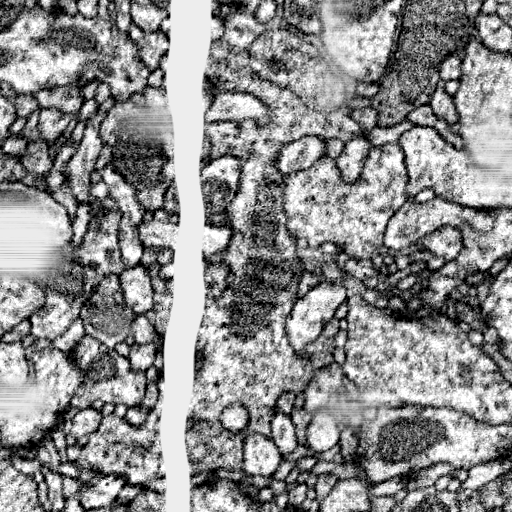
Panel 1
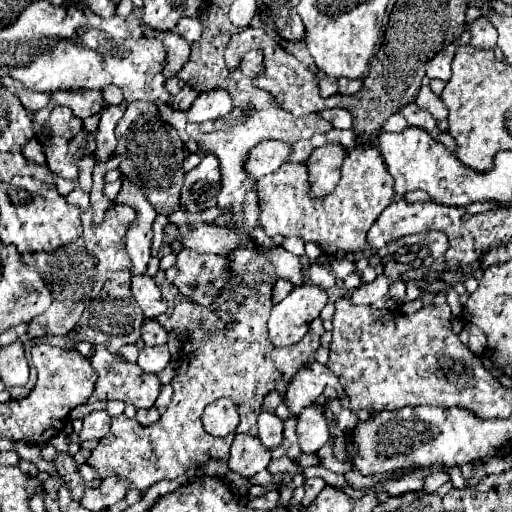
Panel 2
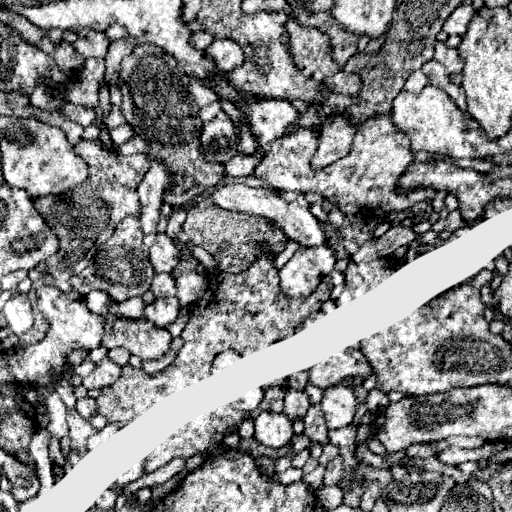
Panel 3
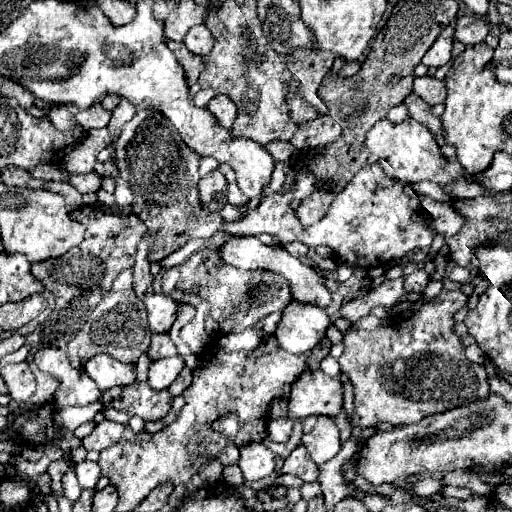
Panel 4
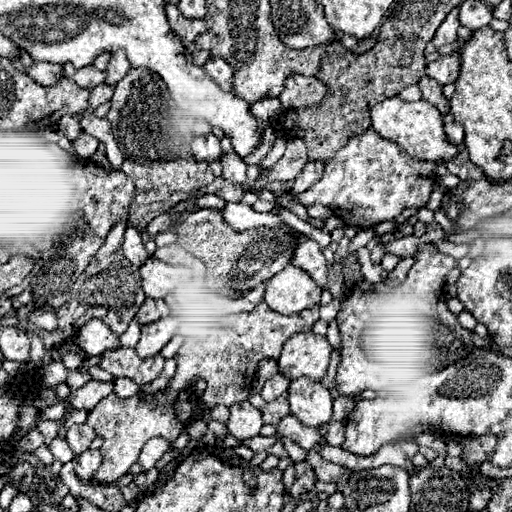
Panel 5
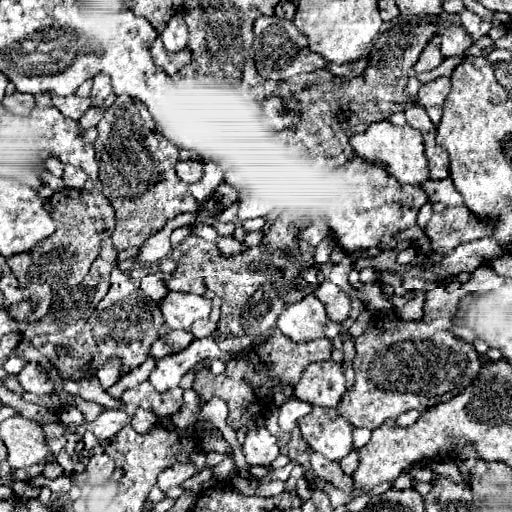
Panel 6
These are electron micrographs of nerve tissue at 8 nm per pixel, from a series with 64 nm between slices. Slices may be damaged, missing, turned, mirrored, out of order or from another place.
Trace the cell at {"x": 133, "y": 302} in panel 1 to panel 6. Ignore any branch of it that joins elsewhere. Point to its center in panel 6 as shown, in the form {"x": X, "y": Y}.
{"x": 179, "y": 311}

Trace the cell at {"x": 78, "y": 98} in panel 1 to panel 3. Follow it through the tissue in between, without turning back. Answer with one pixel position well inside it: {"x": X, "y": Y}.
{"x": 96, "y": 44}

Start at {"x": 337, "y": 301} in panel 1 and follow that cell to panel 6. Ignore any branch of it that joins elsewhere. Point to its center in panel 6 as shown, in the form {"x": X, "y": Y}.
{"x": 306, "y": 321}

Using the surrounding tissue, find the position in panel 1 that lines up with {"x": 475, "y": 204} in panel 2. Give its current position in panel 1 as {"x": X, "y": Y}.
{"x": 485, "y": 204}

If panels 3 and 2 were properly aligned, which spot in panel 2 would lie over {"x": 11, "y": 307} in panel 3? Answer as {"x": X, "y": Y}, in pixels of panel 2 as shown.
{"x": 5, "y": 362}

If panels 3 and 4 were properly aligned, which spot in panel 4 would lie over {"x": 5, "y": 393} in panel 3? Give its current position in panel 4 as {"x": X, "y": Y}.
{"x": 7, "y": 457}

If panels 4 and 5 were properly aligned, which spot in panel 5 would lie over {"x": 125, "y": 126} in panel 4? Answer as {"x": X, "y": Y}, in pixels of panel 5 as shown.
{"x": 119, "y": 87}

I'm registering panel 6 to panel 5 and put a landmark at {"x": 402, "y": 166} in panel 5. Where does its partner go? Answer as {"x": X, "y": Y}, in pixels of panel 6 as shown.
{"x": 386, "y": 193}

